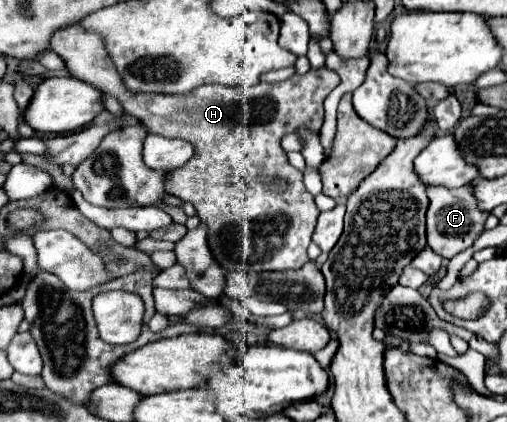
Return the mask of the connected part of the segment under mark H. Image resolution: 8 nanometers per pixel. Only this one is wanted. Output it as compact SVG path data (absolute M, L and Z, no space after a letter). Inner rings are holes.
M74 23L72 27L68 25L54 31L50 47L62 57L70 75L116 97L124 111L144 123L150 133L158 133L162 137L178 137L192 143L192 159L166 177L164 189L168 195L176 195L184 201L190 201L196 207L200 219L208 223L208 243L214 253L214 259L224 271L282 271L298 269L308 261L306 249L316 227L318 209L314 205L314 197L302 183L302 171L288 163L286 153L280 147L280 137L284 133L296 131L300 125L320 131L324 121L322 103L328 93L338 85L338 73L330 71L324 65L320 69L310 69L306 75L292 75L280 83L258 83L254 87L202 85L184 95L134 95L124 89L124 83L106 53L102 35L84 29L80 23ZM266 179L284 179L284 191L274 191L274 187L266 185Z

